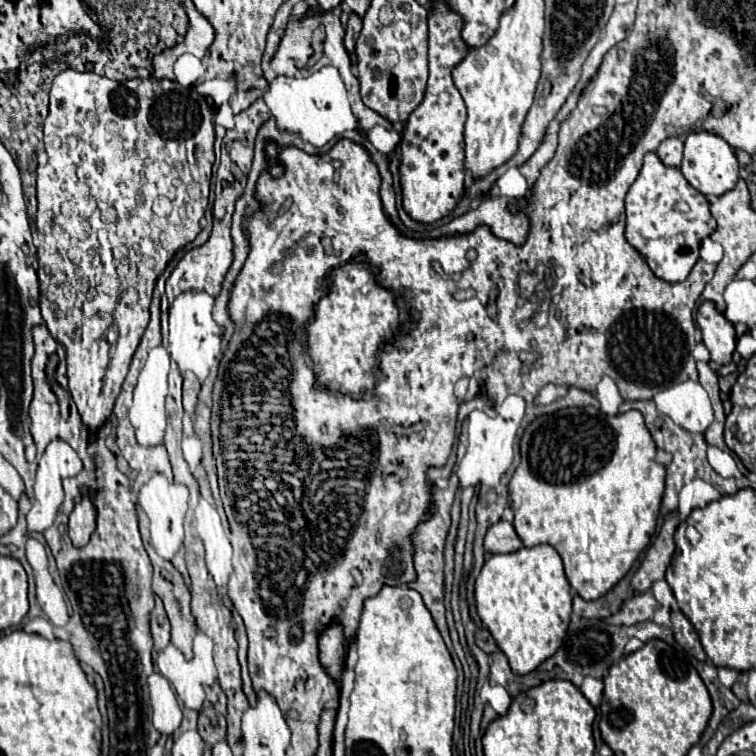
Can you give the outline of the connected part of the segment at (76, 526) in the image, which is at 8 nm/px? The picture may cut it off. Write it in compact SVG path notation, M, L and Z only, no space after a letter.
M85 493L69 515L67 533L75 547L85 547L89 543L89 537L95 531L95 519L97 519L97 511L91 501L91 493Z

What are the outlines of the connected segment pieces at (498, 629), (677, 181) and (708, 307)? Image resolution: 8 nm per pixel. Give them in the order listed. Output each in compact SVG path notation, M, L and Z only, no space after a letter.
M551 545L521 547L513 553L493 553L475 581L475 601L483 625L507 655L513 673L527 675L561 645L571 617L571 585L559 553Z
M647 153L625 197L625 239L641 253L651 271L667 283L685 281L699 259L701 241L713 235L715 227L707 197L689 187L677 167L667 167L655 153Z
M703 301L697 311L697 325L703 333L703 343L711 353L711 361L715 365L731 363L731 355L735 351L735 327L729 319L715 309L713 301Z

